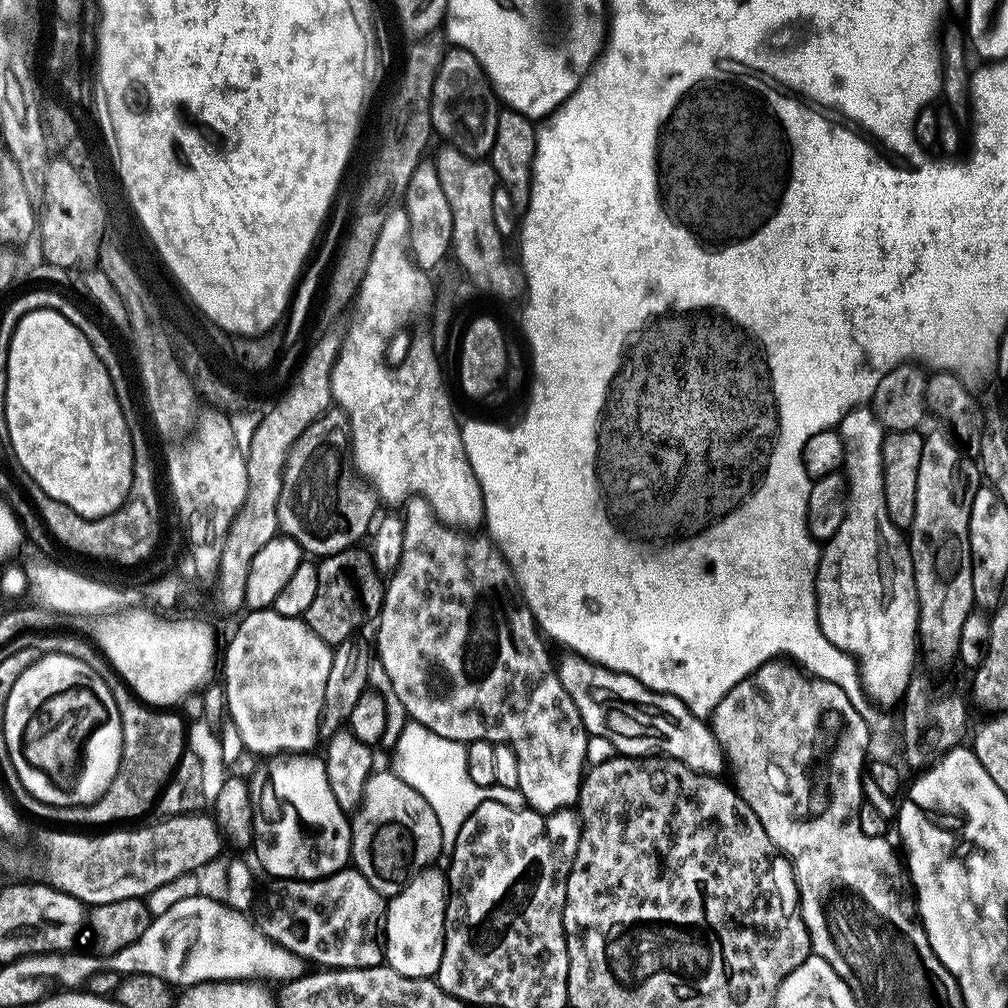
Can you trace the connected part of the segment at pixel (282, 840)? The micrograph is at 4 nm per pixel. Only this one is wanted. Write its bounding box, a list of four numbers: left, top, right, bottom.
[254,754,352,880]

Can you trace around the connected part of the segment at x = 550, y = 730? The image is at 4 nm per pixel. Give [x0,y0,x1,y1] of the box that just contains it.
[374,498,589,814]

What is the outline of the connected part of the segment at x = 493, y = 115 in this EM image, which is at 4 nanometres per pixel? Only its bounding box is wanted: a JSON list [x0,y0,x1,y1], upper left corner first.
[432,47,501,157]

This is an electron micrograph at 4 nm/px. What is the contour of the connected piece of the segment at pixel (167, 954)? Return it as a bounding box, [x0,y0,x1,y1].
[106,894,305,986]

